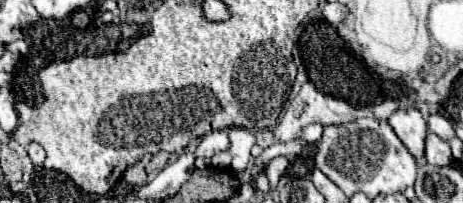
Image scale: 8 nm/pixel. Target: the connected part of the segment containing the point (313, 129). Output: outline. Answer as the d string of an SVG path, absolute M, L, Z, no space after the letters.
M318 123L311 124L302 130L302 138L306 143L315 143L322 137L324 127Z

